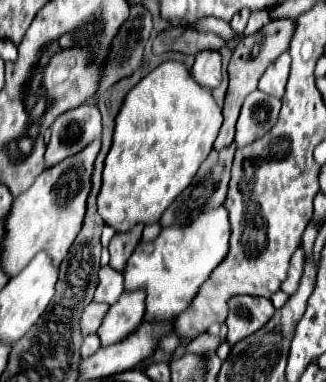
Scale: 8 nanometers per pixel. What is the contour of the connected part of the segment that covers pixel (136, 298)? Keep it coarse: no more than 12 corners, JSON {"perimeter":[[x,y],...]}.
{"perimeter":[[145,290],[123,292],[97,332],[121,342],[145,316]]}

